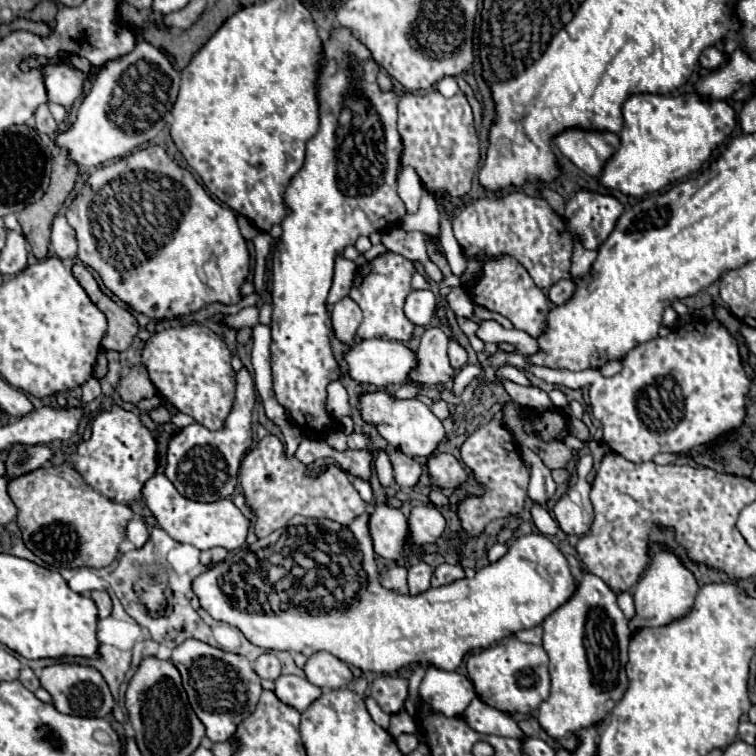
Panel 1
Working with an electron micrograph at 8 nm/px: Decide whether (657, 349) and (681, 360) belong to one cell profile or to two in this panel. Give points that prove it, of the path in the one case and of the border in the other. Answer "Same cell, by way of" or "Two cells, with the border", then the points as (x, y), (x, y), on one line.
Same cell, by way of (669, 355)

